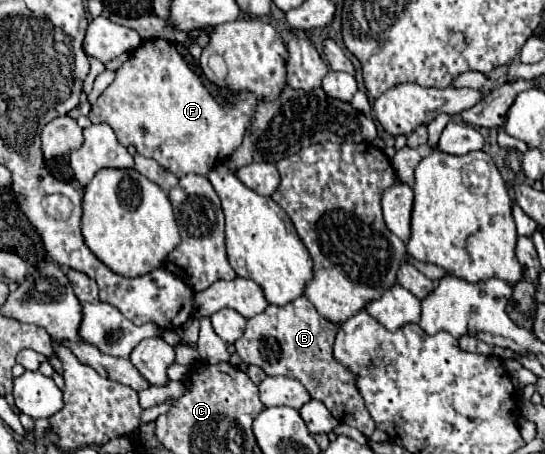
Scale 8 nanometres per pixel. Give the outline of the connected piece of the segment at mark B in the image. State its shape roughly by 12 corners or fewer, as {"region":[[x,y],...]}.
{"region":[[305,297],[247,319],[235,349],[299,379],[371,437],[357,375],[333,357],[339,327]]}

